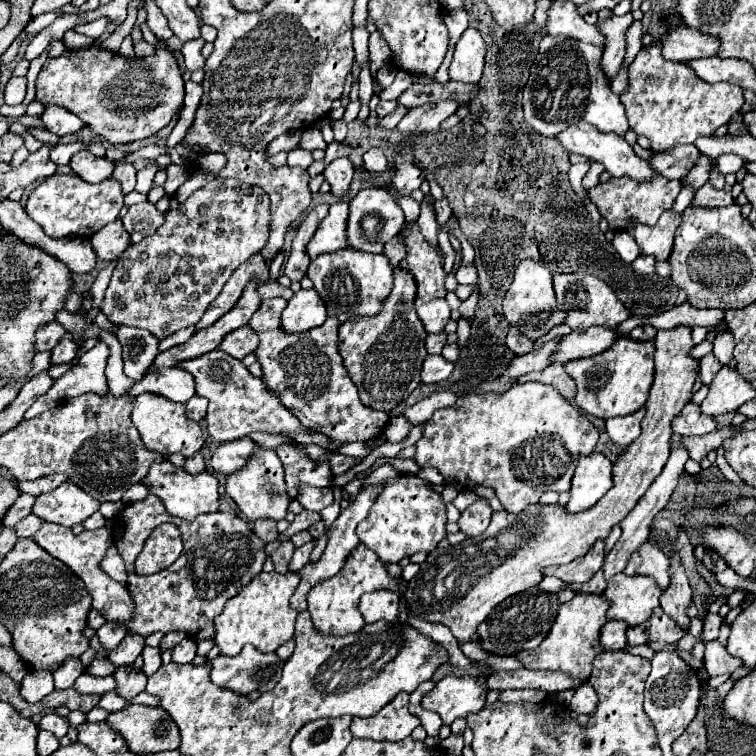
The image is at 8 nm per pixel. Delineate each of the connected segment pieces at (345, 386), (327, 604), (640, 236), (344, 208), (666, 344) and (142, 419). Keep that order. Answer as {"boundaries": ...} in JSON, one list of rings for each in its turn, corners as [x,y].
{"boundaries":[[[[284,298],[262,300],[260,308],[248,322],[248,326],[260,336],[256,356],[262,364],[262,380],[266,386],[280,396],[286,408],[296,412],[304,426],[326,434],[332,440],[330,450],[342,442],[364,442],[380,436],[388,424],[388,414],[372,410],[360,402],[358,390],[354,388],[338,352],[338,320],[332,320],[330,316],[318,328],[300,334],[286,334],[284,328],[280,328],[280,316],[284,308]]],[[[360,544],[348,556],[344,570],[340,570],[334,578],[328,578],[326,582],[318,584],[316,588],[312,588],[308,592],[308,612],[312,616],[314,628],[318,632],[322,632],[324,636],[326,634],[344,636],[344,634],[360,632],[360,628],[364,628],[366,622],[358,612],[358,600],[364,592],[372,592],[378,588],[398,590],[398,582],[386,572],[386,568],[378,556],[372,550],[368,550],[364,544]]],[[[668,210],[660,216],[656,226],[636,224],[636,220],[628,220],[626,232],[634,236],[642,254],[650,254],[656,260],[666,260],[674,246],[674,232],[680,226],[682,214]]],[[[336,202],[330,206],[328,216],[320,222],[316,236],[308,244],[310,258],[316,258],[318,254],[336,252],[348,246],[348,202]]],[[[688,326],[656,332],[656,378],[644,406],[646,418],[642,420],[642,434],[614,464],[614,486],[610,492],[606,492],[598,504],[578,514],[566,512],[560,504],[532,504],[520,514],[494,512],[484,534],[466,538],[448,548],[436,548],[424,560],[428,564],[420,564],[420,572],[408,582],[404,598],[412,616],[448,626],[460,644],[470,642],[478,624],[482,624],[494,608],[506,598],[540,582],[542,568],[568,564],[584,556],[598,538],[606,538],[612,526],[626,518],[652,480],[662,472],[670,452],[670,424],[692,396],[698,360],[690,356],[694,348],[690,332],[692,328]]],[[[148,392],[136,396],[130,418],[132,418],[136,430],[140,432],[140,438],[144,442],[144,446],[152,452],[162,454],[162,456],[170,456],[174,452],[180,452],[188,458],[188,456],[194,456],[204,444],[202,428],[200,428],[198,422],[194,422],[186,416],[184,404],[164,400],[164,396],[152,396]]]]}

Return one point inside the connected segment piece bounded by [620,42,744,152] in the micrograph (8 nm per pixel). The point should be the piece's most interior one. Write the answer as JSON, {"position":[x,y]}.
{"position":[666,102]}

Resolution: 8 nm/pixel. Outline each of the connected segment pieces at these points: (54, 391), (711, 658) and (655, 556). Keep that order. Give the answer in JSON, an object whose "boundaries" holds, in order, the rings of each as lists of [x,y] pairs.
{"boundaries":[[[[98,342],[92,350],[82,354],[60,380],[54,382],[54,386],[46,392],[46,396],[40,396],[38,402],[26,410],[22,420],[32,420],[34,416],[56,408],[58,402],[82,396],[86,392],[106,396],[110,392],[104,374],[108,356],[110,356],[108,346],[104,342]]],[[[714,640],[714,642],[706,644],[704,666],[710,676],[720,676],[720,674],[732,674],[738,666],[742,666],[742,660],[730,656],[726,652],[726,648],[720,646],[718,640]]],[[[646,542],[630,556],[628,566],[624,568],[624,574],[650,576],[656,580],[656,586],[664,592],[664,588],[668,588],[668,582],[670,582],[668,568],[670,568],[668,556],[660,548]]]]}

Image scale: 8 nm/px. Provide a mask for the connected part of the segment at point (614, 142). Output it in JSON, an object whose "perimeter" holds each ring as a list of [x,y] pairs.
{"perimeter":[[[572,124],[570,128],[566,128],[564,132],[560,132],[556,136],[560,140],[560,144],[564,144],[564,148],[572,154],[582,154],[594,162],[600,162],[604,164],[604,168],[614,176],[614,178],[620,178],[620,176],[628,176],[636,182],[650,182],[654,176],[656,176],[656,170],[642,158],[638,158],[632,150],[632,146],[616,136],[616,134],[602,134],[598,128],[592,128],[592,124]]]}

